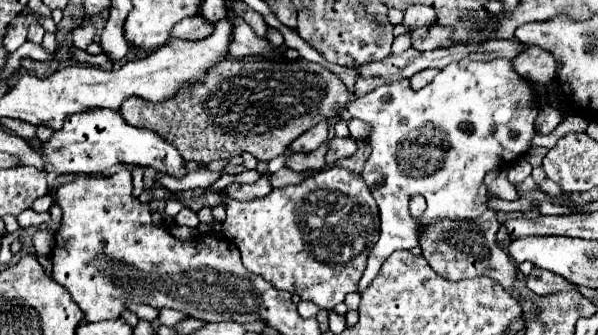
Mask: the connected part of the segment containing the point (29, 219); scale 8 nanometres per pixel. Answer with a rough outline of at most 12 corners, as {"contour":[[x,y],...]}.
{"contour":[[26,209],[17,216],[20,227],[56,226],[48,212]]}

